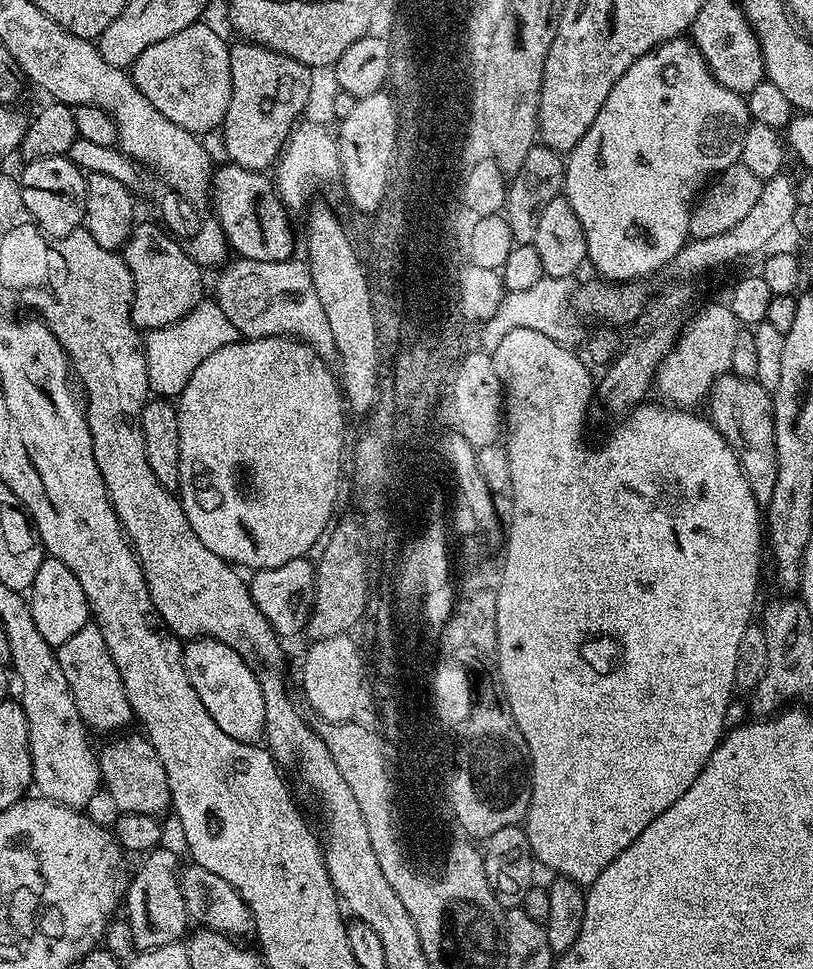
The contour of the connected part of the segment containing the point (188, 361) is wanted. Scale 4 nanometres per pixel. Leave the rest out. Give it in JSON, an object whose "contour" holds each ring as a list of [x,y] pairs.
{"contour":[[[215,299],[200,300],[198,306],[194,306],[194,310],[190,310],[190,314],[186,314],[186,318],[178,318],[178,322],[170,326],[153,328],[143,337],[149,389],[160,388],[159,395],[161,397],[178,398],[182,394],[186,382],[190,382],[194,370],[198,370],[198,366],[202,366],[202,362],[206,362],[206,358],[210,358],[210,354],[214,354],[214,350],[222,350],[222,346],[235,344],[239,339],[241,339],[240,332],[234,330],[230,318],[226,318],[226,314],[222,314],[222,306],[218,306]]]}

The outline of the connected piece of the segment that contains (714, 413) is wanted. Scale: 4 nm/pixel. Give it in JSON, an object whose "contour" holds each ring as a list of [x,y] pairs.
{"contour":[[[733,374],[719,376],[706,401],[707,415],[712,424],[726,438],[750,482],[752,497],[757,504],[767,506],[774,494],[778,479],[778,446],[774,442],[774,406],[772,393],[755,379],[747,380]]]}

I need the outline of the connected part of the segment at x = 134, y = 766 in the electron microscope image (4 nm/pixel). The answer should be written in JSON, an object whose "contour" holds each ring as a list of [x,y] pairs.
{"contour":[[[120,734],[109,739],[112,741],[104,749],[99,749],[98,759],[103,791],[105,793],[108,791],[108,796],[112,799],[113,806],[117,808],[115,810],[117,813],[133,812],[159,817],[160,812],[169,811],[172,803],[162,758],[158,758],[158,754],[147,736],[143,734],[124,735],[128,734]]]}

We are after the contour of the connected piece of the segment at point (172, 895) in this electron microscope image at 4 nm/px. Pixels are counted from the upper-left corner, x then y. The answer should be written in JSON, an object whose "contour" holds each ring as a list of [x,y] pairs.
{"contour":[[[157,846],[143,857],[144,865],[131,873],[128,891],[122,896],[123,911],[128,911],[126,919],[130,930],[134,930],[134,946],[141,952],[183,941],[189,931],[190,917],[182,898],[176,856],[164,847]]]}

